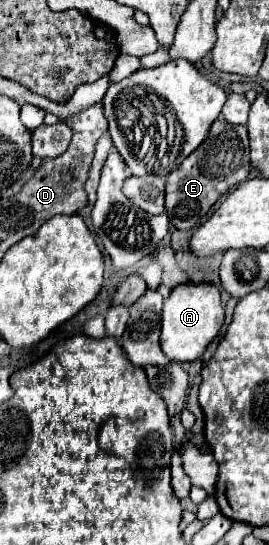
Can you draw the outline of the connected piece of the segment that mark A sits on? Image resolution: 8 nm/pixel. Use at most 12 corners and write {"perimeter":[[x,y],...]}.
{"perimeter":[[179,284],[163,304],[161,348],[197,360],[223,326],[219,288]]}

